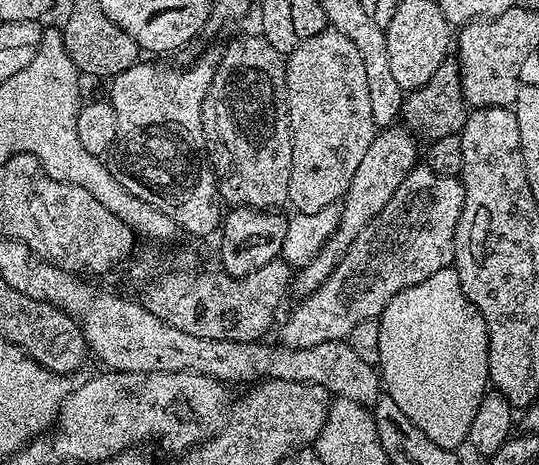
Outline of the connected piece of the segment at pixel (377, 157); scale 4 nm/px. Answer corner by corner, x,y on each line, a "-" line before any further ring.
381,129
370,144
370,148
366,148
366,156
362,156
362,161
358,163
358,172
354,172
354,180
350,180
348,191
344,193
340,206
340,223
336,225
336,231
324,241
323,248
310,261
295,271
294,290
295,293
297,290
300,296
313,294
319,286
326,284
330,272
338,268
350,244
354,244
358,232
362,232
362,228
366,228
366,224
370,224
370,220
374,220
374,216
378,216
378,212
386,208
390,196
398,192
402,180
406,180
411,170
417,169
417,139
407,129
404,129
405,131
396,129

